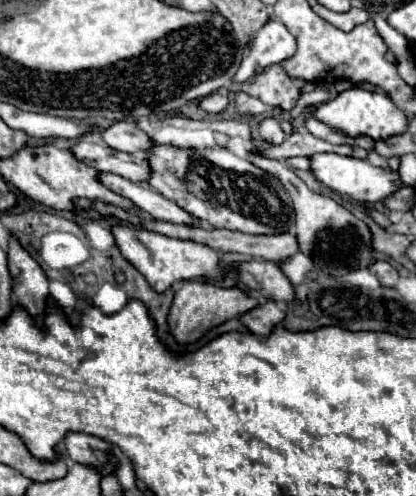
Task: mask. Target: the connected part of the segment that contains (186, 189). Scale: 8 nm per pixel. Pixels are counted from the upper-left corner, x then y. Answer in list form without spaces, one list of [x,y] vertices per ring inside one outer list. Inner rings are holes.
[[[158,144],[150,152],[150,166],[154,166],[154,178],[150,178],[148,186],[194,214],[194,218],[208,222],[212,228],[258,236],[292,230],[294,206],[282,182],[226,148],[180,150],[168,144]]]

